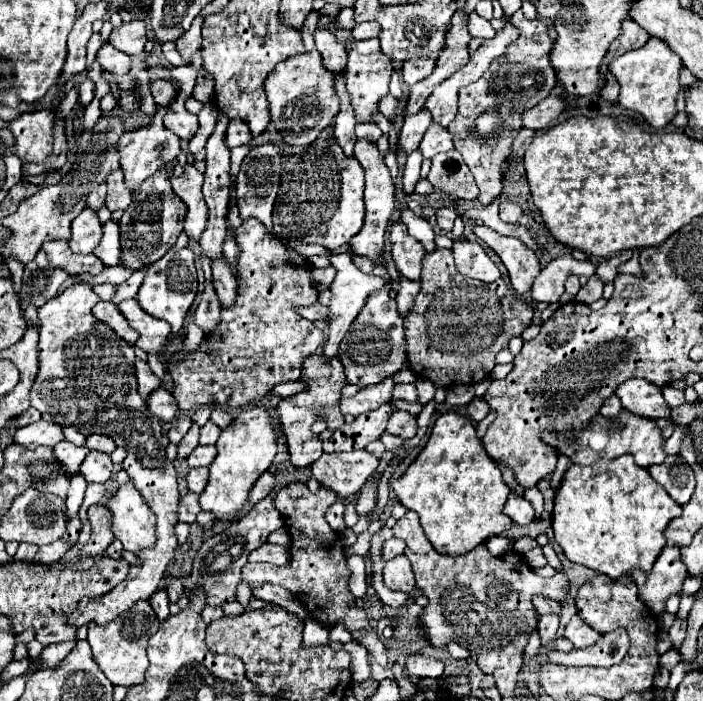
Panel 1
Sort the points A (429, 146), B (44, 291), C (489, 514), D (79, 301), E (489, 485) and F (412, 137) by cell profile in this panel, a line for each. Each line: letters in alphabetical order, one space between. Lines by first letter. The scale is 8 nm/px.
A
B
C E
D
F

